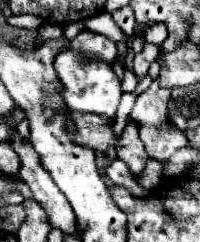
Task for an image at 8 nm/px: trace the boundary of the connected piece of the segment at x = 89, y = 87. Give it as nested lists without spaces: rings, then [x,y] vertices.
[[[64,50],[54,58],[54,70],[58,72],[58,80],[64,90],[62,96],[66,100],[68,110],[94,112],[94,114],[108,116],[110,120],[114,120],[122,90],[120,90],[120,78],[112,72],[110,64],[102,60],[86,60],[84,56],[78,56],[78,52]]]

